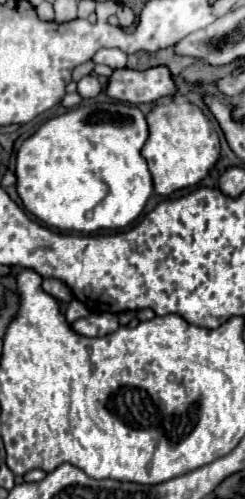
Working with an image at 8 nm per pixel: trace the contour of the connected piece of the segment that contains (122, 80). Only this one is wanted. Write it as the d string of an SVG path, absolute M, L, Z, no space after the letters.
M164 66L150 68L146 72L138 70L114 70L110 76L106 94L114 100L128 102L128 104L142 104L142 102L154 102L164 96L172 96L176 92L176 86L172 82L170 72Z

